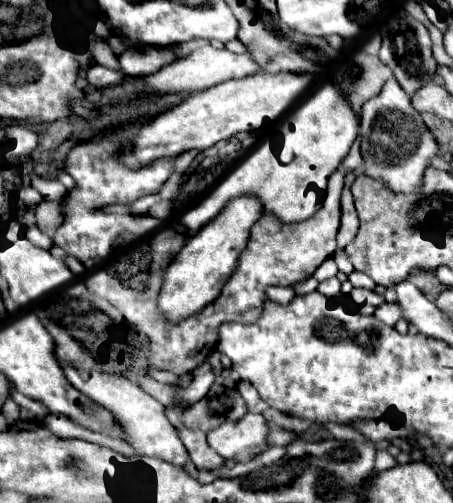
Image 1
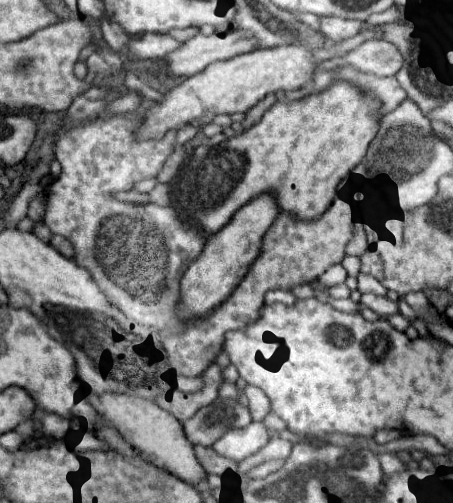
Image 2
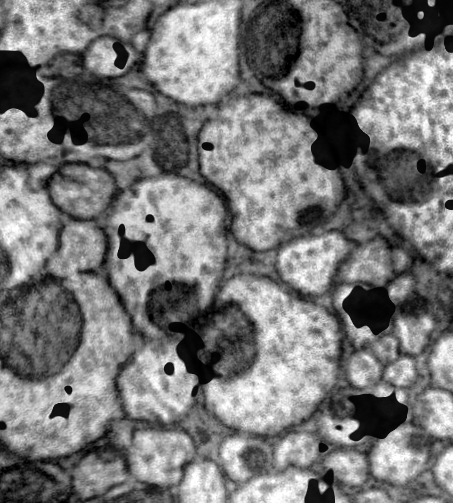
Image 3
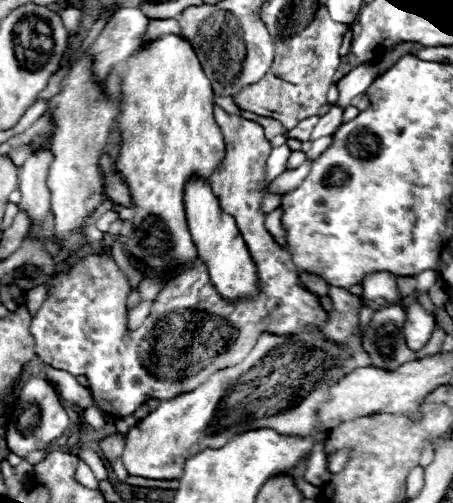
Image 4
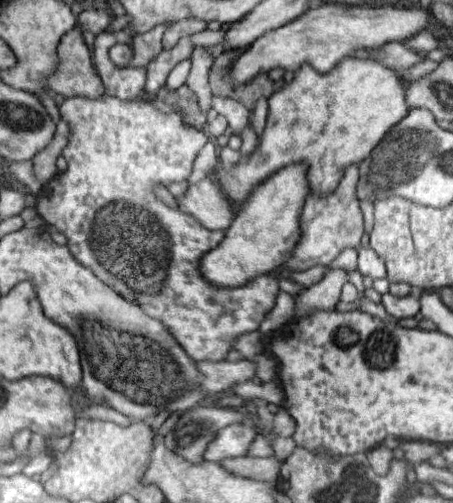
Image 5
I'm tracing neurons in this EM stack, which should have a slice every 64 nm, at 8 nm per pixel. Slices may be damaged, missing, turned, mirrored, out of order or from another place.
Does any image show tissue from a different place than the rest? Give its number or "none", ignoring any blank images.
3

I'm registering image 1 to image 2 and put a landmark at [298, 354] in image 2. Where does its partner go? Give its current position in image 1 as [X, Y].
[293, 347]

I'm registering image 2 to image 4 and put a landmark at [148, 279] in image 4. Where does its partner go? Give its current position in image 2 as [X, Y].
[181, 189]

